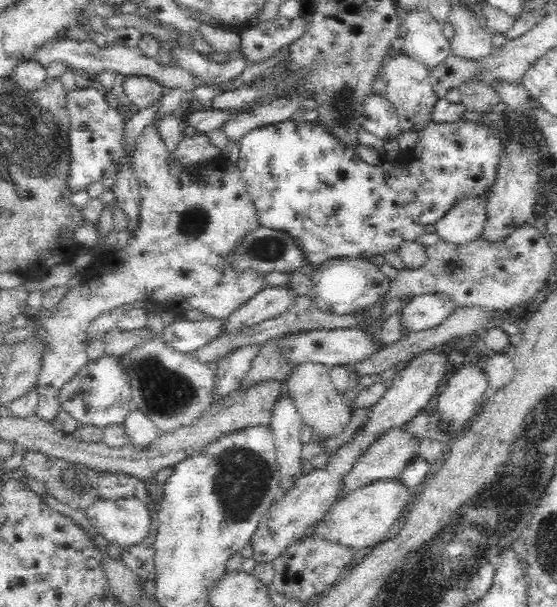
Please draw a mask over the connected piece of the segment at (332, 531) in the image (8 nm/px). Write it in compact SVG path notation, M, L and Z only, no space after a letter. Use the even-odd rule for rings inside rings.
M376 480L340 499L332 512L318 523L315 531L332 542L339 540L340 544L356 548L363 554L375 544L388 540L388 530L396 520L404 517L415 496L408 486L397 480Z

